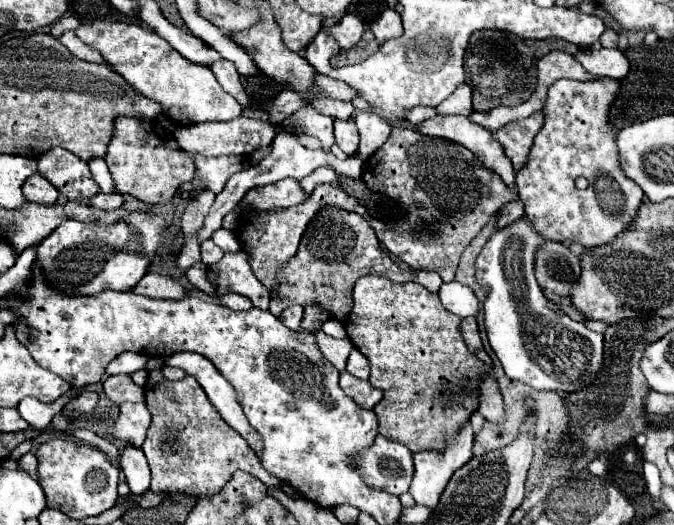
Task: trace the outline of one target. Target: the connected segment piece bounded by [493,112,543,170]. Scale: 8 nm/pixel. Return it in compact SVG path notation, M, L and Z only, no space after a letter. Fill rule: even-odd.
M533 112L529 118L515 120L493 132L495 140L499 140L499 144L503 146L505 156L511 160L515 170L525 168L529 150L533 146L533 138L541 128L543 128L543 112Z

